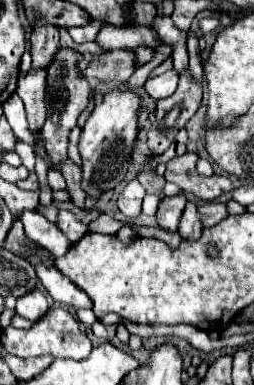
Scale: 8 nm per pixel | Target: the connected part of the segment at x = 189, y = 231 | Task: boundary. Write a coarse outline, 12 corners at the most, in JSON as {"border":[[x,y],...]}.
{"border":[[185,205],[179,233],[183,239],[199,239],[203,231],[197,205]]}

